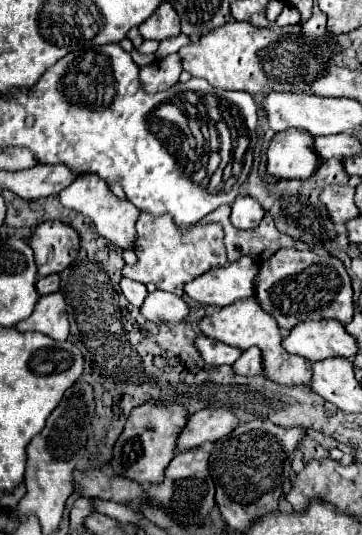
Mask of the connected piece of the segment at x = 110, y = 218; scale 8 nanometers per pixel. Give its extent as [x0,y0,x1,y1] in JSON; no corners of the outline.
[58,175,140,249]

